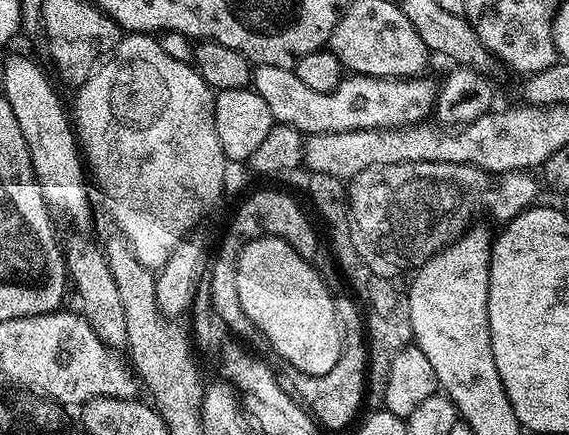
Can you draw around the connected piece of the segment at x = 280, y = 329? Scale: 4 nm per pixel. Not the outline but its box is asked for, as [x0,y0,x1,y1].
[235,238,341,376]

